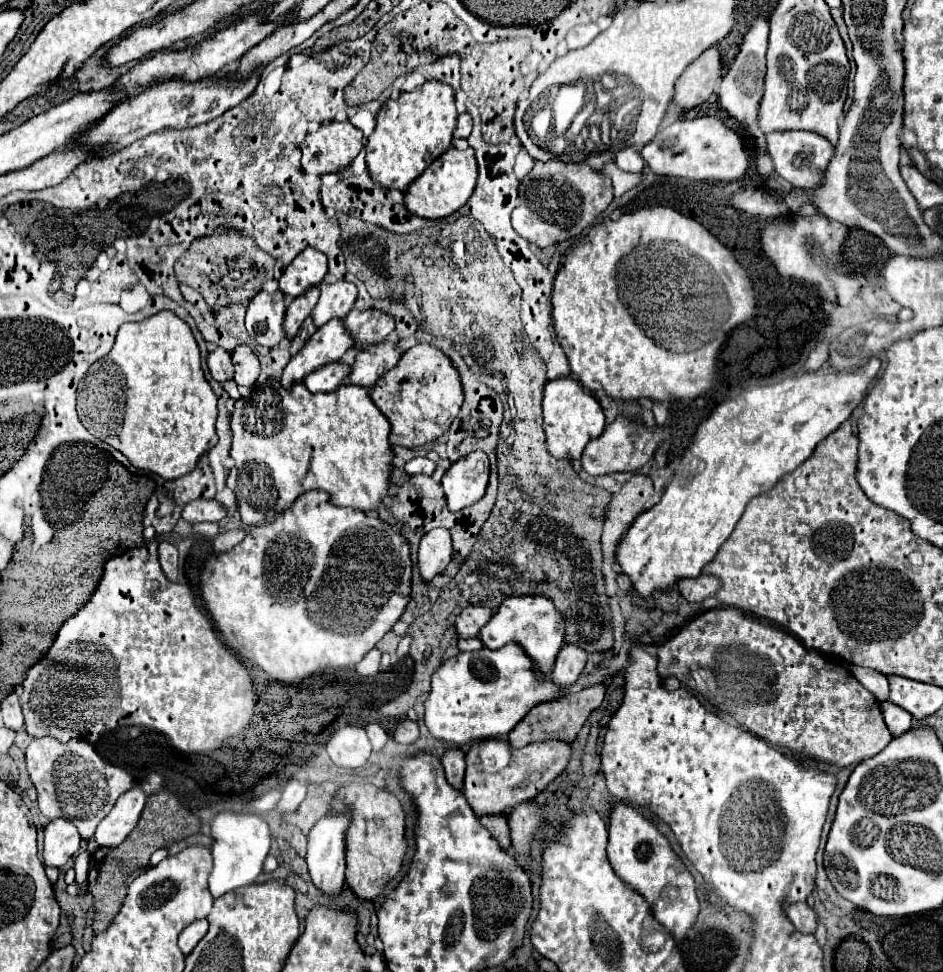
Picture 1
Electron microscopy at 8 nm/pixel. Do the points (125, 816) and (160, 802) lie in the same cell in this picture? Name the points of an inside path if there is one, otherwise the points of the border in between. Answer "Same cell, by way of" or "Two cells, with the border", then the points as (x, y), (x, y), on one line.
Two cells, with the border (100, 846), (117, 848), (117, 845), (122, 844), (138, 825), (143, 809)

